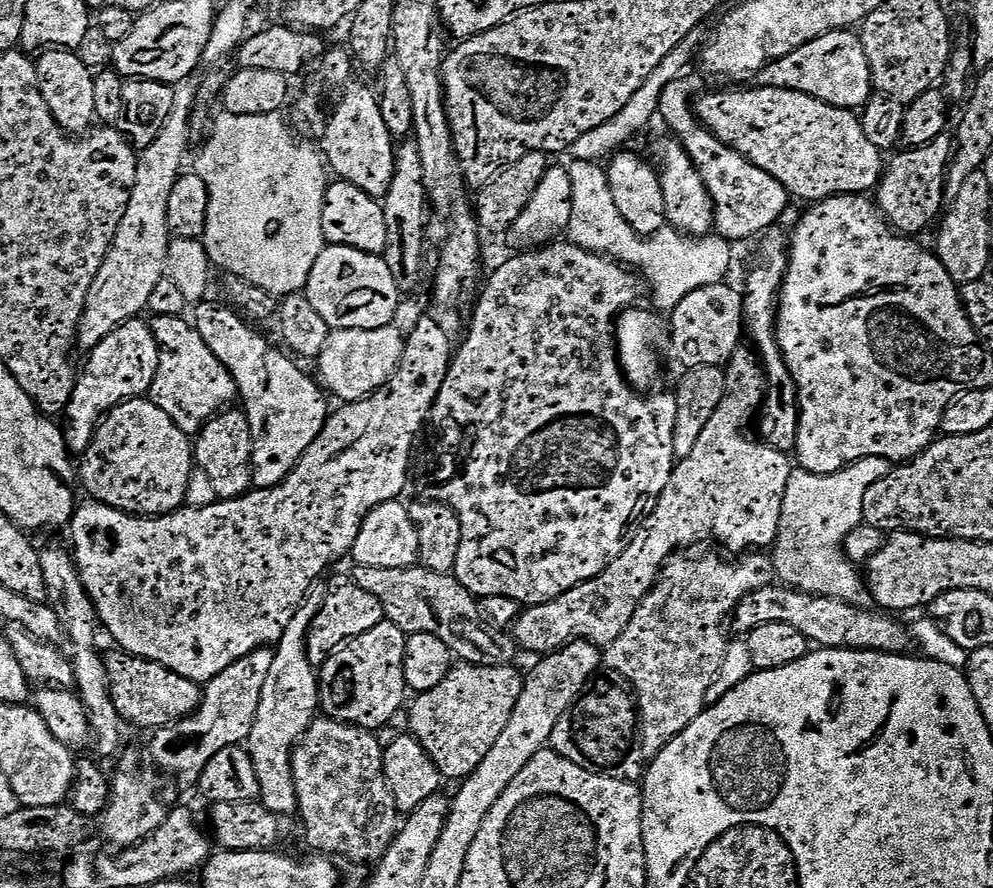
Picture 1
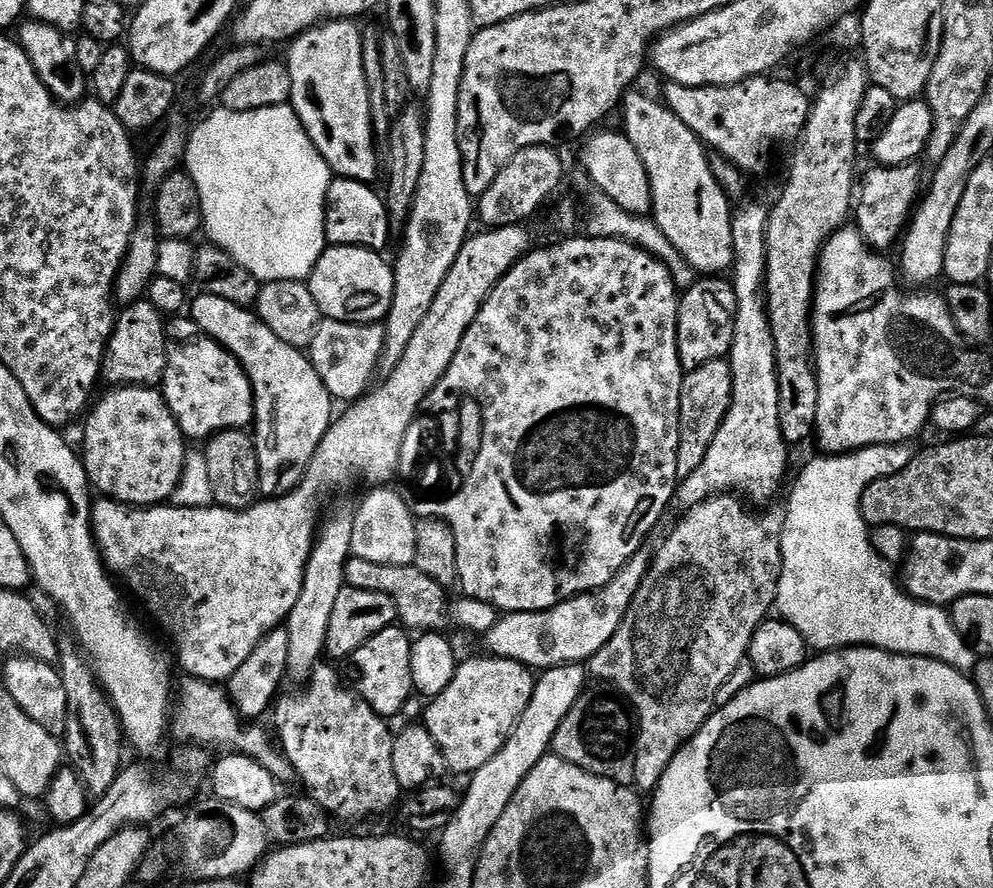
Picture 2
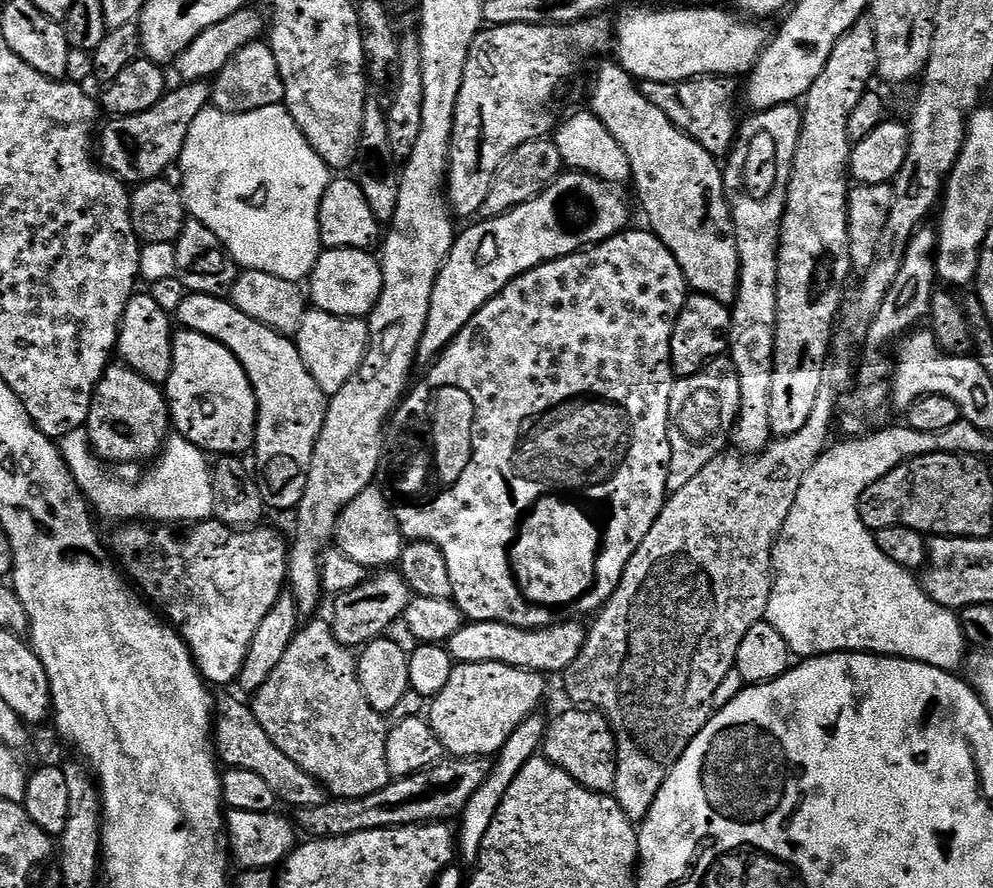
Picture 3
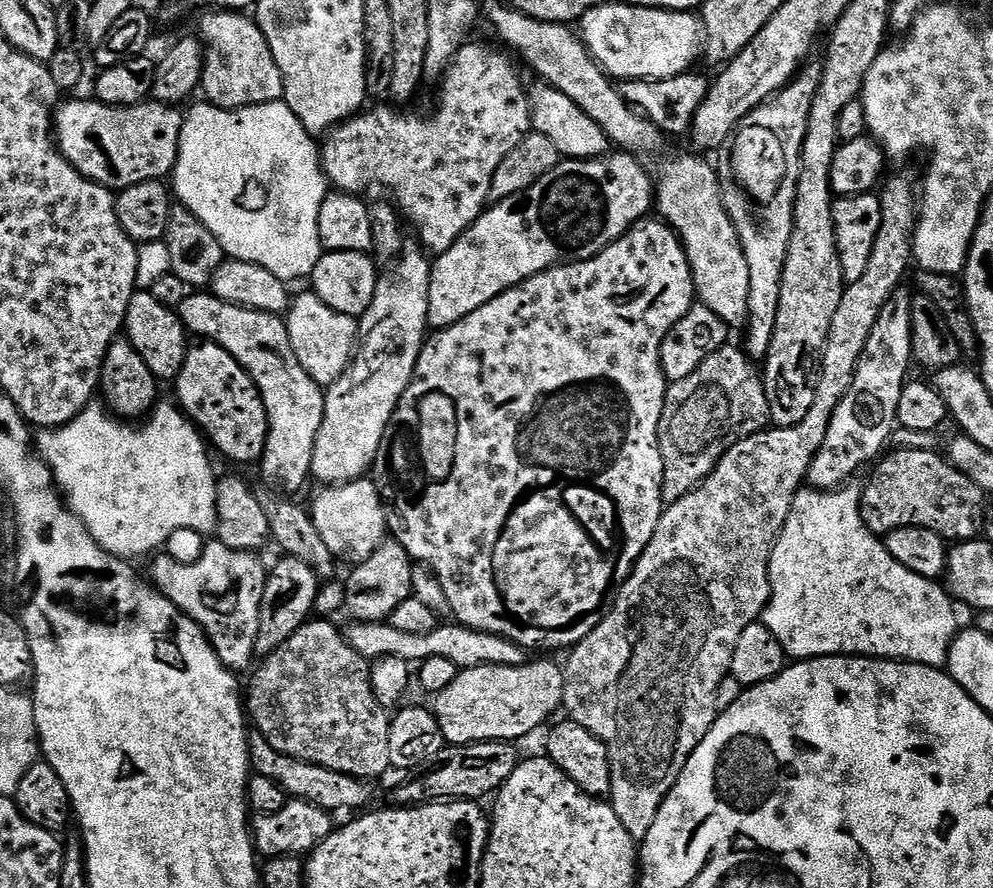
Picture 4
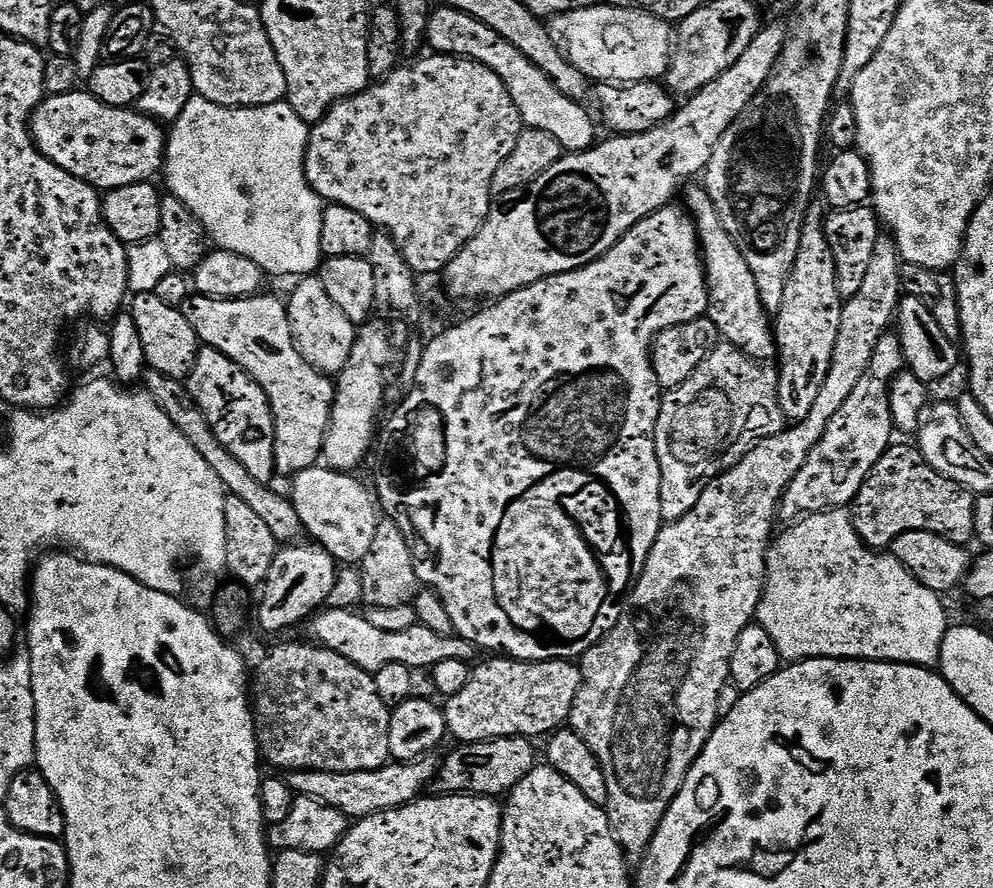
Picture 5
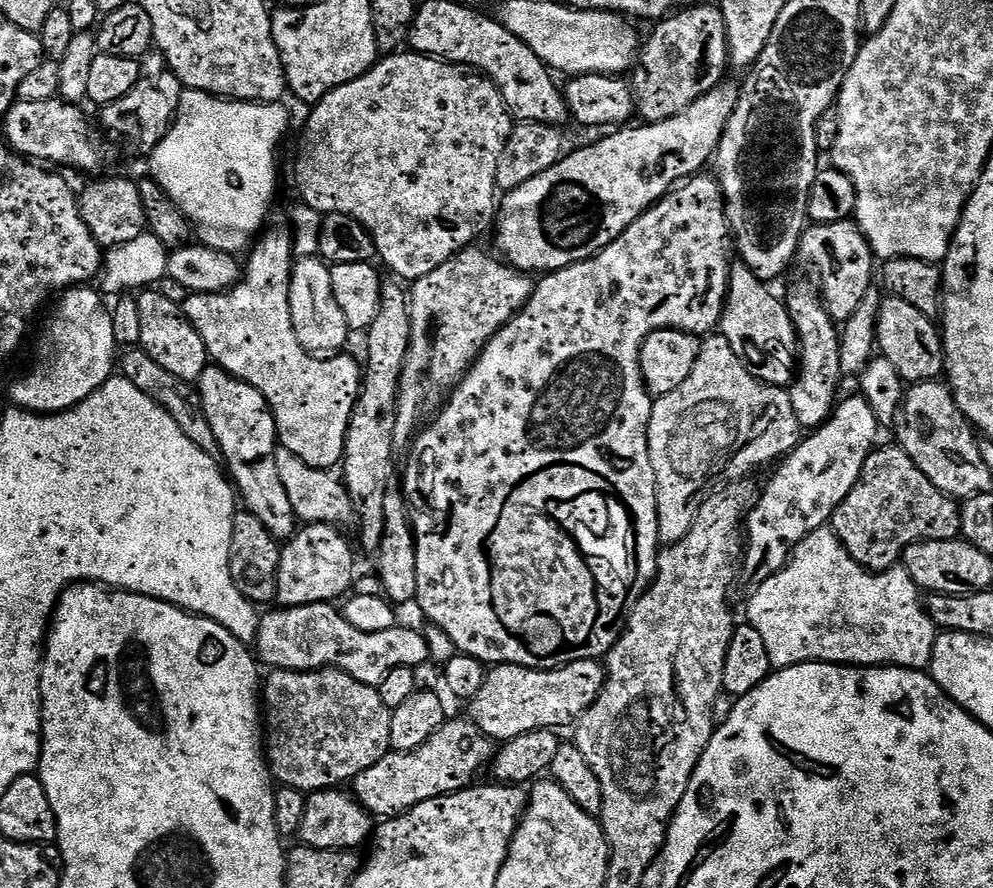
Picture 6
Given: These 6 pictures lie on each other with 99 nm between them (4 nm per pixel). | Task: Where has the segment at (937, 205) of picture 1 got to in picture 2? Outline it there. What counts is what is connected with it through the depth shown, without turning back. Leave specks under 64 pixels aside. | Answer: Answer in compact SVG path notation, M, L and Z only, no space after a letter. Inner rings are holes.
M915 163L893 168L872 166L865 176L863 173L859 177L858 195L854 200L854 227L860 231L862 238L872 251L887 253L887 248L892 243L893 247L901 237L922 188L920 172L916 167Z

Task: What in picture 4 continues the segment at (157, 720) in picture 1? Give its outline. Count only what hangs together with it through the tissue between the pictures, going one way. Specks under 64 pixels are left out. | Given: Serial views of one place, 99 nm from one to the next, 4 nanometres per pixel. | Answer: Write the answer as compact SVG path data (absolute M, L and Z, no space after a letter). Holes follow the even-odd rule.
M256 730L249 735L248 755L254 765L255 775L270 778L270 782L278 782L278 786L282 786L282 790L293 800L305 800L317 804L322 810L333 814L348 812L351 808L364 810L371 805L368 803L372 800L373 785L369 781L359 780L348 774L338 774L338 770L326 770L326 766L290 758L279 752L263 731Z

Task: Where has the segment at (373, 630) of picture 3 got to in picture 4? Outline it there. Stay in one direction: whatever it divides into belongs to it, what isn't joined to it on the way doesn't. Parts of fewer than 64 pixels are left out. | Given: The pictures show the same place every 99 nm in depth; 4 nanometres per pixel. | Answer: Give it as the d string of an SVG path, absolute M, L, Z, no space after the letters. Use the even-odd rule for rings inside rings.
M395 538L385 539L384 543L378 546L378 550L374 550L374 554L370 554L370 558L366 558L351 569L352 577L348 580L348 612L352 615L351 619L362 624L378 624L392 617L394 610L398 610L398 606L402 606L402 602L413 599L413 567L412 555Z

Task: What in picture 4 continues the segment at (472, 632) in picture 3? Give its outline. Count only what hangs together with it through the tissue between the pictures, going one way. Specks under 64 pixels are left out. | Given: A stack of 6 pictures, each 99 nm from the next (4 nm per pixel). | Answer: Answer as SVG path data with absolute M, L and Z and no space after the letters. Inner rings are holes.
M352 622L349 625L349 628L346 628L348 644L354 650L358 650L358 654L362 654L369 662L375 662L384 656L402 658L409 662L423 662L430 658L450 658L450 662L454 662L457 669L463 670L483 664L518 666L527 664L530 660L529 653L513 640L489 632L465 628L464 625L455 622L441 623L434 630L430 630L430 634L405 634L403 630L394 630L391 622L378 624Z

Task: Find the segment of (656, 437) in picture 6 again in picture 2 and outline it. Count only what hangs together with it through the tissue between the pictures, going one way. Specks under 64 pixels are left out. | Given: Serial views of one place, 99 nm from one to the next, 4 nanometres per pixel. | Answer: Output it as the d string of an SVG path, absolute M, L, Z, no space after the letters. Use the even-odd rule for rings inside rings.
M727 359L706 362L706 366L685 375L680 395L677 477L694 474L694 470L702 466L702 458L706 458L706 450L710 450L710 442L714 442L714 434L718 434L718 426L722 426L722 418L726 418L731 401L732 371Z

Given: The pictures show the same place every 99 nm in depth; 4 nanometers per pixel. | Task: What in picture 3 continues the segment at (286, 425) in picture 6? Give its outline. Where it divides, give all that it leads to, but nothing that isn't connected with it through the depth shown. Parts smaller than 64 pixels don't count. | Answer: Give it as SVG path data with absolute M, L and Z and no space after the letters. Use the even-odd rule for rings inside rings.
M194 292L185 297L176 312L174 308L179 327L206 334L206 338L214 338L214 342L226 346L250 378L256 395L254 468L258 473L262 498L269 509L291 513L299 508L302 494L306 494L314 450L324 425L324 391L318 382L314 382L310 370L306 370L295 343L289 337L262 326L262 322L254 322L254 318L246 318L246 314L223 295L207 296Z

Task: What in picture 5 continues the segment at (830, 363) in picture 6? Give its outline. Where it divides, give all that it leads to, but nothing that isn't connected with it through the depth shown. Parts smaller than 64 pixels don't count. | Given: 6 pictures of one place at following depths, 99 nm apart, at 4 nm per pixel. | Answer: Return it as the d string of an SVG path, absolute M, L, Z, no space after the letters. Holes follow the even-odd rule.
M813 202L804 215L798 258L794 258L794 266L788 271L782 306L774 314L776 355L780 364L776 389L782 414L788 422L801 420L810 414L818 398L818 390L822 390L822 382L826 382L834 354L834 342L838 342L838 322L842 322L844 300L838 290L836 263L824 229L825 219L825 205Z

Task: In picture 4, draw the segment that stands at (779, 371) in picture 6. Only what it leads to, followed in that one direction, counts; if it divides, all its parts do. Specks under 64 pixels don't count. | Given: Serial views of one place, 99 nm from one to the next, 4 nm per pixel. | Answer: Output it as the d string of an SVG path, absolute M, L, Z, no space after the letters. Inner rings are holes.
M676 156L673 160L668 160L660 168L660 180L654 184L654 208L658 213L659 219L669 224L676 231L677 236L684 243L684 249L688 254L688 261L692 266L692 277L696 282L696 295L699 303L706 305L710 310L714 310L714 314L718 314L718 318L722 318L722 322L726 322L729 329L743 329L748 322L748 307L750 306L750 266L746 266L746 254L742 250L742 242L738 238L738 230L734 230L734 222L730 218L730 214L724 205L724 194L720 190L721 177L707 164L704 160L699 160L696 156Z

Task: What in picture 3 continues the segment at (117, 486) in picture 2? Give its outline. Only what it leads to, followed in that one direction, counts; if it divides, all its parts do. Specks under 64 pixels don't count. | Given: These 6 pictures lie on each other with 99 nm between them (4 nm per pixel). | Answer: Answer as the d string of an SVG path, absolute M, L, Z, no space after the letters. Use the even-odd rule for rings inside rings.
M123 362L109 363L108 369L104 371L102 378L96 383L86 431L88 440L92 443L92 449L96 451L96 457L109 466L136 464L139 460L155 461L170 435L168 401L161 385L151 384L146 378L142 378L142 374L138 374Z

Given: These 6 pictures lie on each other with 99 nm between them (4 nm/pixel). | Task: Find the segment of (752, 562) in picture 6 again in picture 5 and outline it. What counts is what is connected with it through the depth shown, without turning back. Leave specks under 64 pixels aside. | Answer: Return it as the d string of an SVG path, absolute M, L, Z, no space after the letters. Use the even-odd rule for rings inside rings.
M889 330L882 338L878 338L878 346L874 346L874 358L870 358L870 366L866 366L862 382L854 386L842 410L834 414L830 426L826 426L826 434L822 434L822 442L810 450L806 466L798 470L794 482L786 490L778 513L781 521L795 522L810 512L826 512L830 508L851 505L862 482L870 470L874 470L878 458L882 458L882 454L893 443L894 425L888 389L892 387L893 378L905 368L899 335Z

